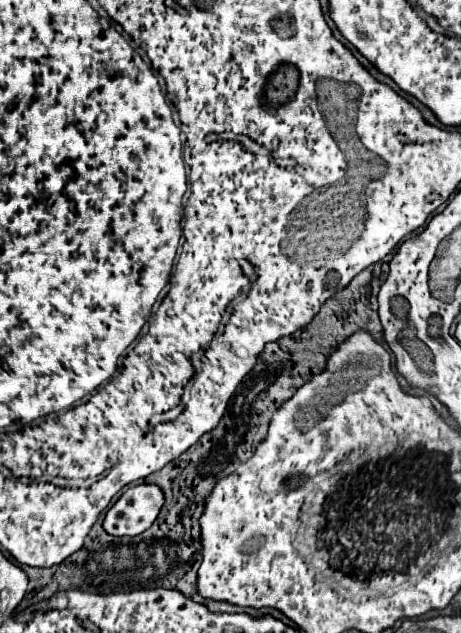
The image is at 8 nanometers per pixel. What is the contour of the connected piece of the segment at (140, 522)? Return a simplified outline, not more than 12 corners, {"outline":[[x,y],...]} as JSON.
{"outline":[[133,486],[109,508],[103,530],[139,536],[155,522],[163,492]]}

